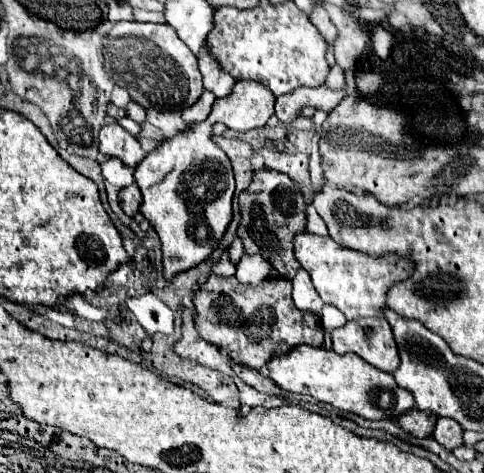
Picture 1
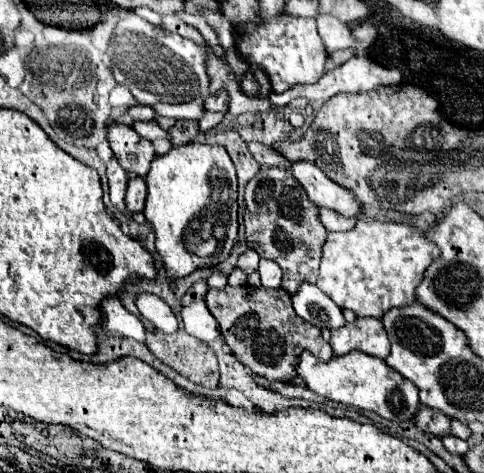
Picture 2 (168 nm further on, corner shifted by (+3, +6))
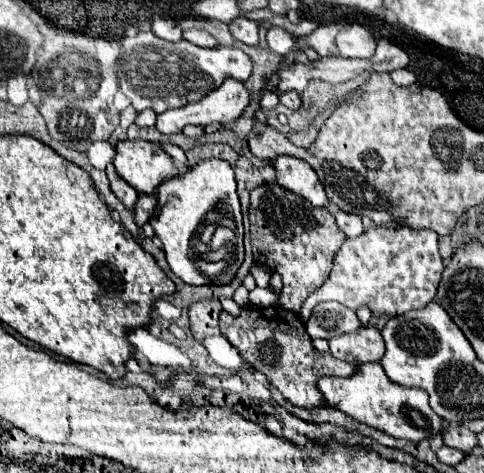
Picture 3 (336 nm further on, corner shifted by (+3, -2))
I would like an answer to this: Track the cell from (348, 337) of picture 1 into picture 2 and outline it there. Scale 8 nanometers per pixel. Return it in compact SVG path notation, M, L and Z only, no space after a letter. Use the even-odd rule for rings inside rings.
M368 316L356 318L352 324L344 324L342 328L334 330L330 346L336 356L360 350L364 354L384 360L390 352L390 342L382 322L378 318L368 318Z

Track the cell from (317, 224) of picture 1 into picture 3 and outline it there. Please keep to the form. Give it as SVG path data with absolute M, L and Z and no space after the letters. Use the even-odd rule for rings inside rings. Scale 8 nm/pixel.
M336 212L336 224L348 238L356 238L362 234L362 218L356 214Z

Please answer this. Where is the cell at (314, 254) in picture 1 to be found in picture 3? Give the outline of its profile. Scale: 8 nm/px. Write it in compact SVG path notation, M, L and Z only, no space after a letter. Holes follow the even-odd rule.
M408 226L370 228L358 238L344 242L334 258L330 278L320 286L320 290L308 296L298 314L302 322L306 322L312 314L312 308L326 300L336 300L352 310L366 304L374 316L398 316L410 310L426 308L436 296L442 272L444 264L438 252L436 232L414 230Z

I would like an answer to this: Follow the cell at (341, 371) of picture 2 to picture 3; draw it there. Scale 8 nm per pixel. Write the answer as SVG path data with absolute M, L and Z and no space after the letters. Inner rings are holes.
M380 362L360 366L360 372L350 378L334 378L324 376L318 380L318 388L324 394L328 406L338 408L352 416L354 420L376 428L392 438L406 438L412 442L430 440L432 436L440 436L444 432L444 420L436 416L428 404L428 394L422 388L404 388L400 384L392 384Z

